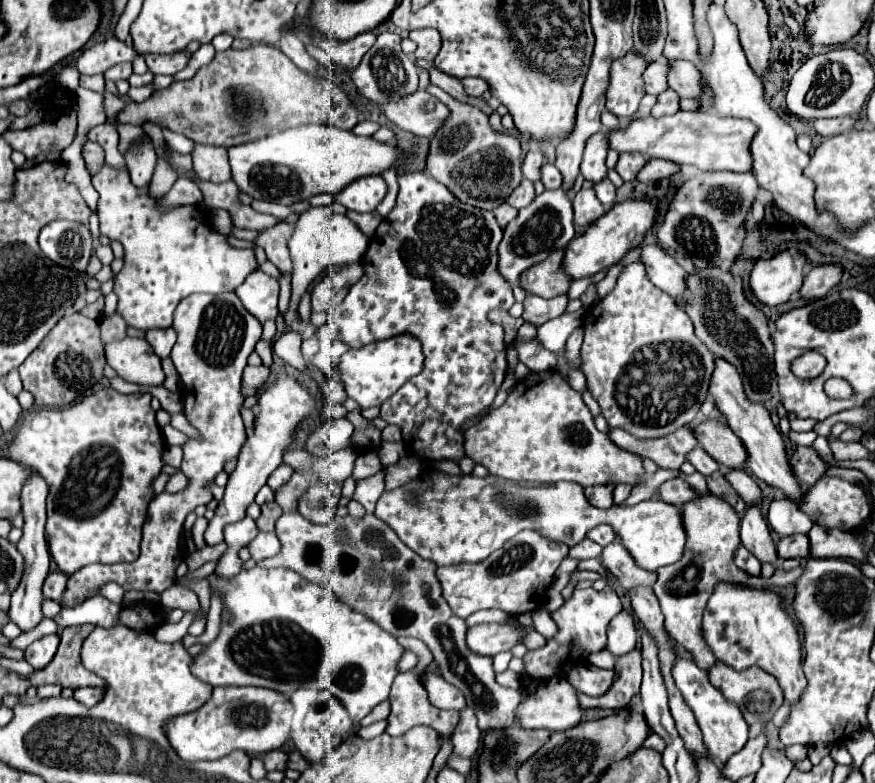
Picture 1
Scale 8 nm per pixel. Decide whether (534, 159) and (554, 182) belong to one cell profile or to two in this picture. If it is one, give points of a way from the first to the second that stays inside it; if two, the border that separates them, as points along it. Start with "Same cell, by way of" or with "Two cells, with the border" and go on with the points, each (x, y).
Two cells, with the border (541, 180), (540, 169), (546, 161)

